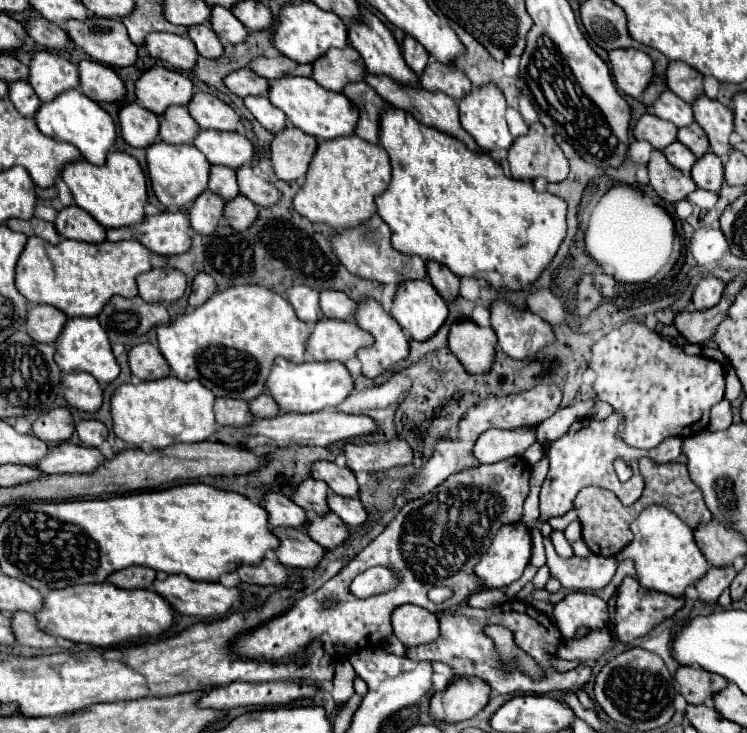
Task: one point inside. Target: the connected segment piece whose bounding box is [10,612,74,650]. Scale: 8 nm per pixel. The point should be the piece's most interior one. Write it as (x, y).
(24, 626)

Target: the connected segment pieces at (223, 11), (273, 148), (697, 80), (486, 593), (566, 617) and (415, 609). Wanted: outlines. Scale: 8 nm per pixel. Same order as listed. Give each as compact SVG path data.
M212 6L212 20L208 20L208 22L210 22L210 28L220 38L224 38L224 40L228 40L232 44L238 44L248 36L244 24L228 8Z
M286 126L282 132L274 134L270 142L270 160L276 178L296 182L304 180L316 146L316 138L300 132L294 126Z
M676 60L668 62L666 84L684 102L692 102L694 98L704 94L704 90L702 90L702 74L692 70L690 66L686 66L682 62L676 62Z
M484 588L472 596L468 596L466 604L472 608L492 608L506 602L506 596L502 590L492 590L492 588Z
M570 592L554 606L552 620L562 636L570 640L580 626L604 628L608 624L608 608L606 602L594 594Z
M404 604L392 612L392 632L404 646L420 646L438 638L438 616L426 608Z

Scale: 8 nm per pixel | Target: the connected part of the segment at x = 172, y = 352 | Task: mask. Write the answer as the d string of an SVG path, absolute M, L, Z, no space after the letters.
M248 284L214 292L202 306L186 310L168 324L158 324L156 336L158 348L178 380L198 380L216 396L252 400L266 392L266 378L276 356L282 356L294 364L302 364L306 360L306 340L310 336L310 326L296 316L286 298L268 288Z

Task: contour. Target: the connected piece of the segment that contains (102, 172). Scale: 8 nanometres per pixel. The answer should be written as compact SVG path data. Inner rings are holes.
M110 150L104 166L88 164L86 160L76 160L60 172L60 178L66 182L76 206L90 212L104 228L120 228L136 224L144 218L146 194L146 176L136 158L124 152Z

